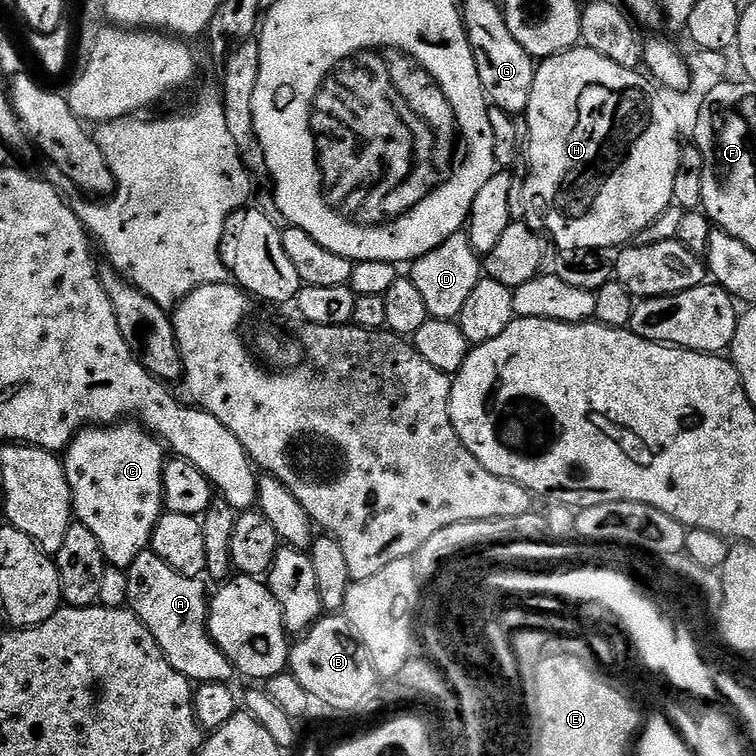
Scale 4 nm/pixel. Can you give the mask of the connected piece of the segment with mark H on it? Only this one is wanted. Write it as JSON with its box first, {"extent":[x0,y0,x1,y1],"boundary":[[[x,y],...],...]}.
{"extent":[523,46,682,249],"boundary":[[[583,46],[571,48],[569,52],[560,52],[557,56],[549,56],[539,61],[534,86],[530,90],[530,102],[526,113],[526,119],[528,119],[528,132],[526,128],[528,177],[524,180],[523,219],[535,232],[546,233],[547,239],[551,243],[553,240],[557,244],[557,249],[619,249],[621,246],[635,241],[636,235],[642,230],[646,230],[646,226],[650,226],[650,222],[654,222],[654,218],[658,218],[658,214],[662,214],[667,208],[673,207],[674,178],[680,167],[682,137],[678,126],[675,125],[674,114],[669,101],[665,98],[663,100],[659,96],[661,93],[657,91],[653,81],[647,75],[641,74],[639,76],[640,74],[637,69],[618,66],[618,62],[610,62],[610,58],[602,58],[602,54]]]}

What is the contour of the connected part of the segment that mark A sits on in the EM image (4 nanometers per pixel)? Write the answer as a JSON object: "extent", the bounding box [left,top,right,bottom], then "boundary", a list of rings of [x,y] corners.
{"extent":[126,550,234,685],"boundary":[[[146,550],[134,558],[126,570],[128,573],[127,607],[154,634],[154,642],[162,650],[166,662],[178,670],[193,685],[218,682],[228,684],[234,669],[230,658],[208,633],[209,589],[204,589],[204,580],[194,576],[183,576],[178,570],[170,570],[162,558]]]}

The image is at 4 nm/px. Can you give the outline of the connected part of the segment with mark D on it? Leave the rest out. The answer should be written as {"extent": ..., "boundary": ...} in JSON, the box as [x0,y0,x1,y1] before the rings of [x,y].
{"extent":[410,231,482,320],"boundary":[[[463,231],[446,238],[446,242],[430,250],[430,254],[422,254],[422,258],[412,261],[410,271],[410,279],[421,292],[429,317],[456,320],[462,314],[462,306],[466,306],[466,298],[470,298],[474,286],[478,286],[482,279],[482,260],[474,250],[467,231]]]}

